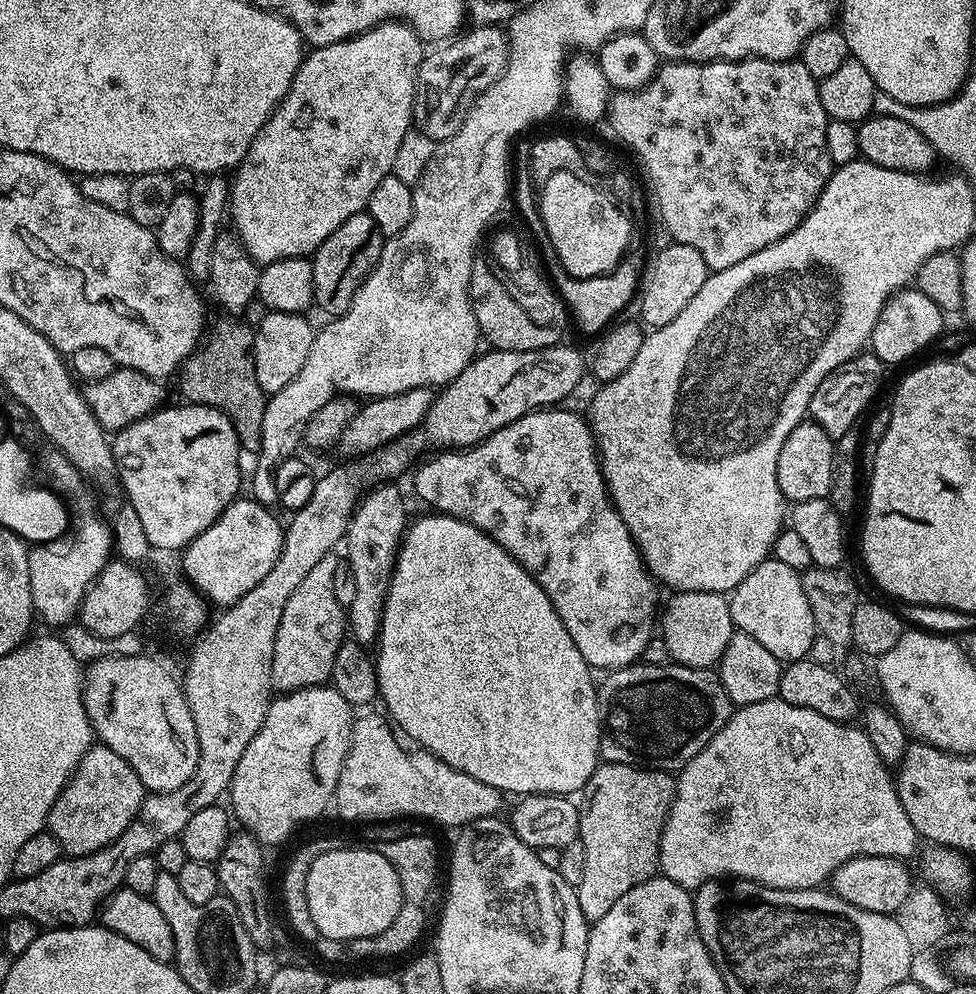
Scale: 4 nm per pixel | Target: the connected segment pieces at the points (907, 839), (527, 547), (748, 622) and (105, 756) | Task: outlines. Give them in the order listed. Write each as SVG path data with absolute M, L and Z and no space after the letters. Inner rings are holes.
M779 698L737 707L733 711L732 717L726 722L726 726L722 726L722 730L718 730L718 734L714 734L714 738L710 738L706 747L686 767L679 769L675 782L676 797L670 806L664 829L660 835L659 871L666 878L678 882L678 886L689 890L703 888L707 880L717 878L752 880L763 887L781 888L782 890L818 888L831 878L834 870L838 870L838 866L842 866L854 858L881 856L882 858L907 861L908 856L912 856L916 852L918 837L910 818L906 818L906 810L902 810L899 796L896 795L893 773L881 765L878 750L874 750L863 727L852 722L843 724L834 722L830 718L822 718L822 714L814 714L814 710L794 706Z
M564 406L542 408L510 422L510 426L502 426L502 430L490 434L481 444L473 444L472 447L463 450L440 450L433 456L436 456L433 460L421 459L411 473L417 498L425 500L432 507L429 509L437 513L470 522L475 528L482 530L490 538L494 538L494 542L498 542L502 550L511 554L530 573L534 582L538 582L538 586L546 590L546 598L550 598L554 610L558 610L558 618L562 618L562 626L566 626L566 634L574 638L574 646L578 646L589 668L593 670L627 668L629 664L635 664L643 657L646 646L654 638L652 619L655 621L658 616L658 608L656 610L658 584L645 566L636 543L632 541L632 535L626 530L618 510L612 504L612 499L608 497L608 487L600 469L600 458L596 451L596 440L592 436L592 427L588 425L587 419L581 413L579 416L576 412L567 412Z
M774 559L763 560L737 588L733 588L728 601L730 614L733 616L735 627L741 632L750 634L750 638L755 638L761 646L766 646L774 658L781 662L791 662L805 659L812 648L812 643L818 640L818 633L814 626L814 614L810 614L810 602L806 602L806 594L802 590L800 581L801 573L796 572L790 566L784 565Z
M97 743L78 762L72 777L54 802L48 815L47 831L58 838L65 857L89 856L114 842L138 814L146 795L143 782L134 774L126 758L118 758L114 750Z

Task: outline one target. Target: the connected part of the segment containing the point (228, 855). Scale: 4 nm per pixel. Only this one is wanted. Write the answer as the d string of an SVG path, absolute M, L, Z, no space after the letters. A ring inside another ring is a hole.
M247 830L229 835L220 859L214 867L223 895L234 902L238 914L242 918L242 926L246 926L246 934L250 934L257 949L264 950L272 944L272 908L268 905L268 884L264 881L264 852L259 840Z

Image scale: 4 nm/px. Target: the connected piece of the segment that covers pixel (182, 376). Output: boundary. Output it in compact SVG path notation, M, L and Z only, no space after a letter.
M228 318L225 324L211 325L210 335L201 343L195 352L191 352L178 369L180 392L189 404L201 404L207 408L216 408L234 426L236 436L240 440L241 449L261 447L265 443L262 438L262 414L266 414L268 396L260 389L256 375L252 369L252 337L254 328L245 322L235 324L235 319Z

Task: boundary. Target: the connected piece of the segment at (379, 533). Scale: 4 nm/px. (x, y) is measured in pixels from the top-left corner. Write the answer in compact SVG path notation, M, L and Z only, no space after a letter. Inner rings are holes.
M384 482L373 492L365 491L348 523L348 532L342 541L348 547L346 559L354 570L354 602L346 610L346 628L351 639L365 646L375 645L380 635L380 619L384 599L388 593L388 580L396 565L396 551L404 537L404 496L392 482Z

